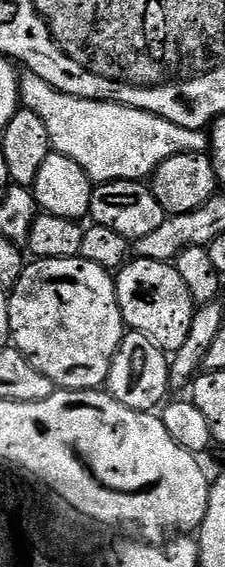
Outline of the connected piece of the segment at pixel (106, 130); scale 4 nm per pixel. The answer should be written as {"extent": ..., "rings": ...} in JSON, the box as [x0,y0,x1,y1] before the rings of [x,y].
{"extent":[18,73,208,185],"rings":[[[29,73],[19,78],[18,93],[21,106],[44,121],[51,148],[57,154],[76,161],[95,185],[117,179],[145,180],[160,164],[168,161],[168,157],[202,153],[208,147],[205,130],[184,129],[159,115],[135,107],[106,103],[102,99],[81,99],[57,91],[48,85],[48,81]]]}

